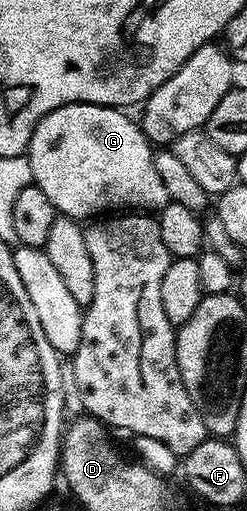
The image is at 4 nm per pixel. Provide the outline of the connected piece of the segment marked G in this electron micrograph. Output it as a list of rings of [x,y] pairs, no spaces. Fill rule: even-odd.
[[[67,104],[36,123],[26,153],[32,183],[54,202],[59,215],[84,222],[113,210],[159,210],[169,203],[166,186],[162,186],[162,178],[158,178],[153,145],[139,123],[128,115],[127,111],[108,108],[104,104]]]

